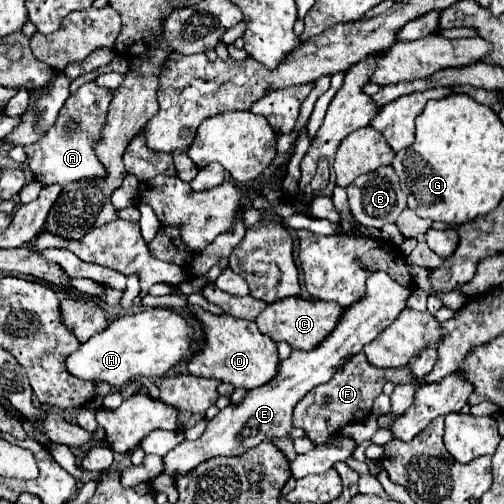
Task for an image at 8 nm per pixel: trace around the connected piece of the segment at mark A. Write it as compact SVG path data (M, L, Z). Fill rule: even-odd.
M94 83L82 85L76 95L70 95L66 99L64 107L60 109L60 115L58 115L56 123L48 129L48 133L38 143L26 147L28 167L34 173L36 181L40 181L44 185L58 183L58 185L66 187L72 181L104 179L108 175L106 169L104 169L104 165L96 157L94 145L102 139L102 127L106 123L106 113L108 113L110 101L112 101L112 93L108 89L104 89L104 87L96 87ZM72 117L80 119L80 127L74 133L74 137L66 137L64 125Z

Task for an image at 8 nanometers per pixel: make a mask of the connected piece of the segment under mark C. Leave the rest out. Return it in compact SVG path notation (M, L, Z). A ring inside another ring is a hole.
M286 297L266 305L266 309L256 317L258 329L272 337L276 343L286 341L292 349L312 351L318 347L334 329L340 317L344 315L344 307L332 301L318 301L318 299L302 299L302 297Z

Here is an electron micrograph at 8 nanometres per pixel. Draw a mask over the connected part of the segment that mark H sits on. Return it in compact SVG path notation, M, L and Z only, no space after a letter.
M152 307L112 321L102 333L80 345L80 349L66 359L66 367L80 379L92 379L96 383L106 381L114 389L120 389L134 375L146 375L150 379L164 377L174 365L194 353L192 345L194 327L188 317L172 309Z

